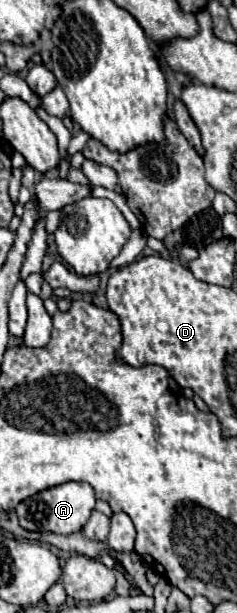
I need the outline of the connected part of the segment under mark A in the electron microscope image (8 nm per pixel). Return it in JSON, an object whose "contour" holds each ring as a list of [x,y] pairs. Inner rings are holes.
{"contour":[[[66,482],[66,484],[54,486],[54,488],[42,490],[42,492],[34,494],[32,498],[20,502],[16,506],[16,516],[18,516],[20,526],[28,532],[42,532],[42,534],[54,532],[54,534],[68,536],[68,534],[82,530],[82,526],[88,522],[88,518],[94,510],[94,502],[96,502],[96,498],[94,498],[94,490],[90,484]]]}

